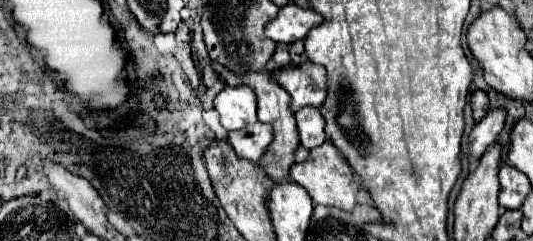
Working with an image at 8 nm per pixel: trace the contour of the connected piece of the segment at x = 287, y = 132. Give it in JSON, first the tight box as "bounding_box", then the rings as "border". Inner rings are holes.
{"bounding_box":[213,63,299,183],"border":[[[213,63],[213,69],[219,73],[219,77],[227,83],[227,85],[249,85],[253,87],[255,95],[257,95],[257,103],[259,103],[259,121],[263,123],[271,123],[273,125],[273,131],[275,131],[275,143],[271,143],[267,155],[261,159],[261,165],[265,167],[267,175],[279,183],[279,181],[285,181],[289,177],[289,167],[291,163],[295,163],[293,159],[293,153],[299,145],[299,135],[295,131],[295,117],[293,117],[293,111],[289,109],[289,95],[287,91],[283,91],[279,85],[275,85],[275,79],[271,77],[269,71],[259,71],[259,73],[253,73],[253,75],[235,75],[235,73],[229,73],[223,65],[219,63]]]}

